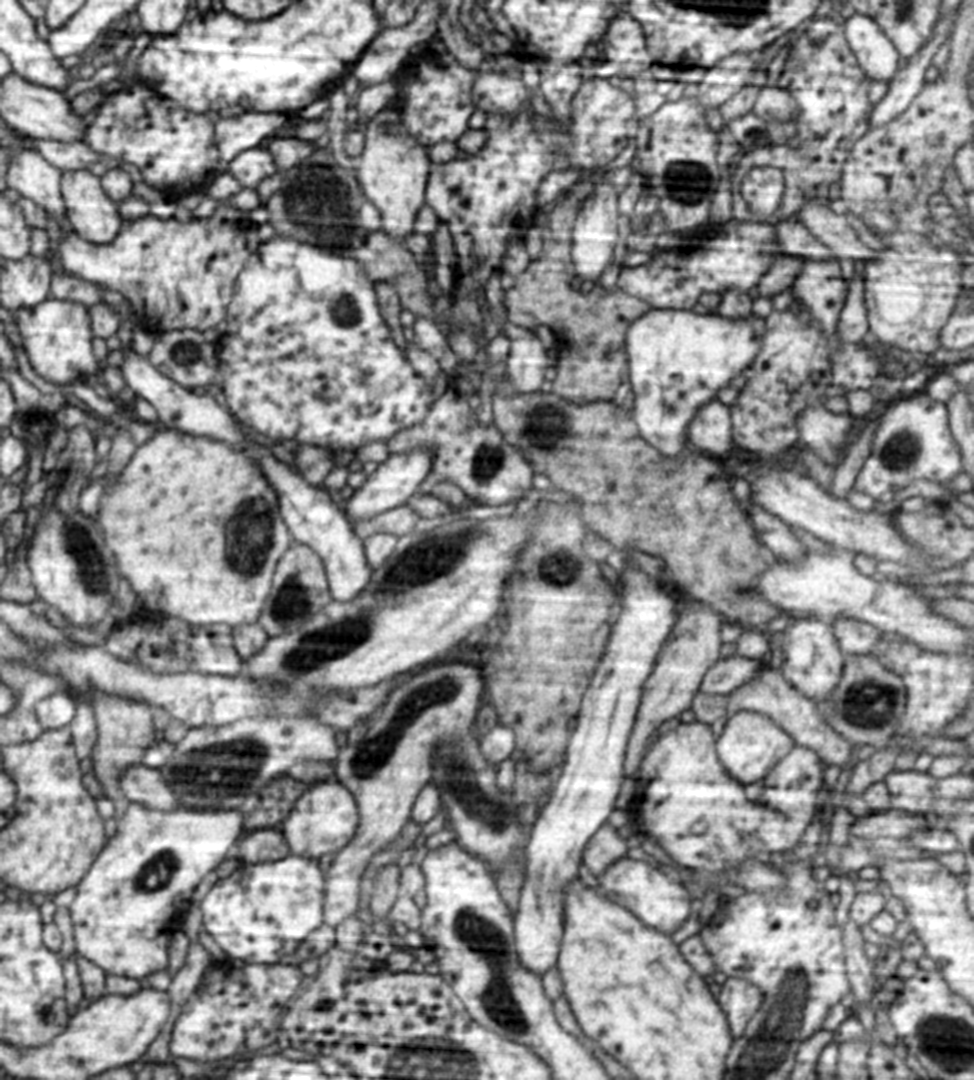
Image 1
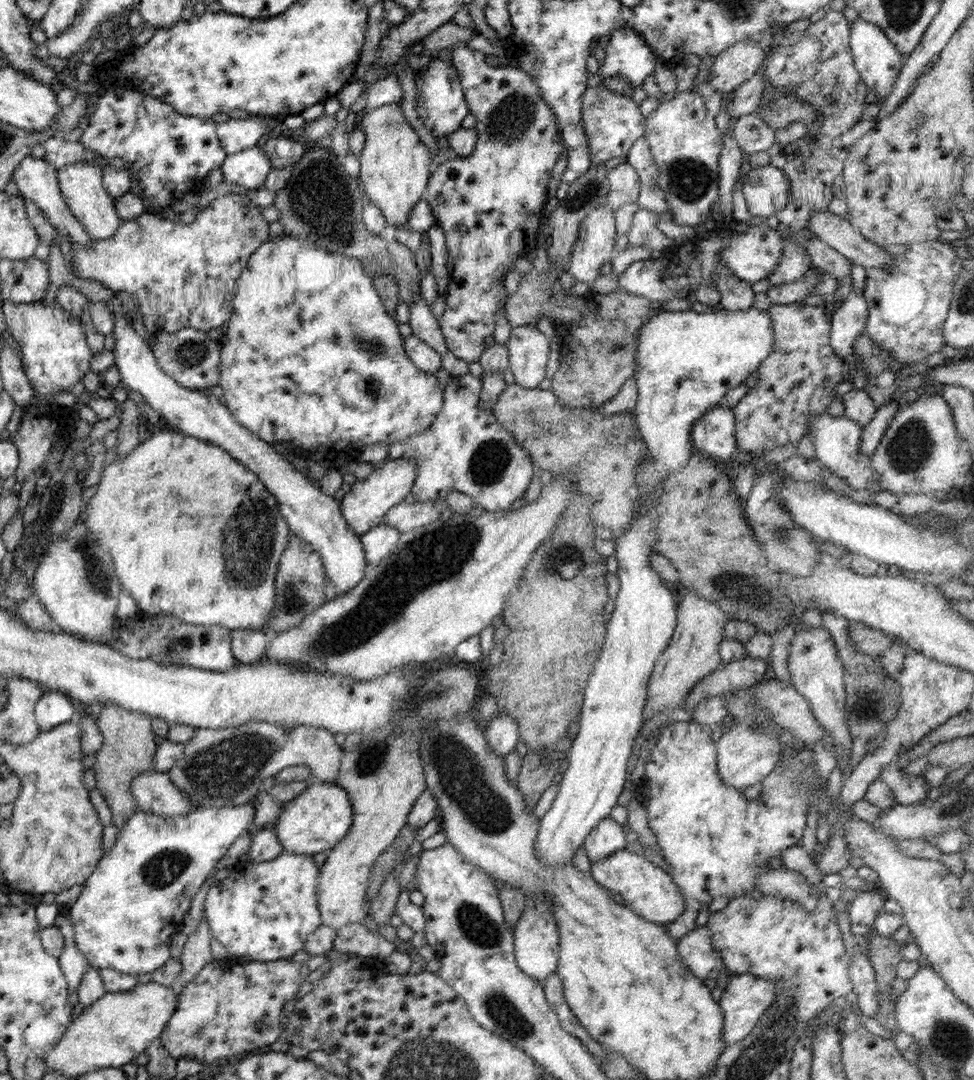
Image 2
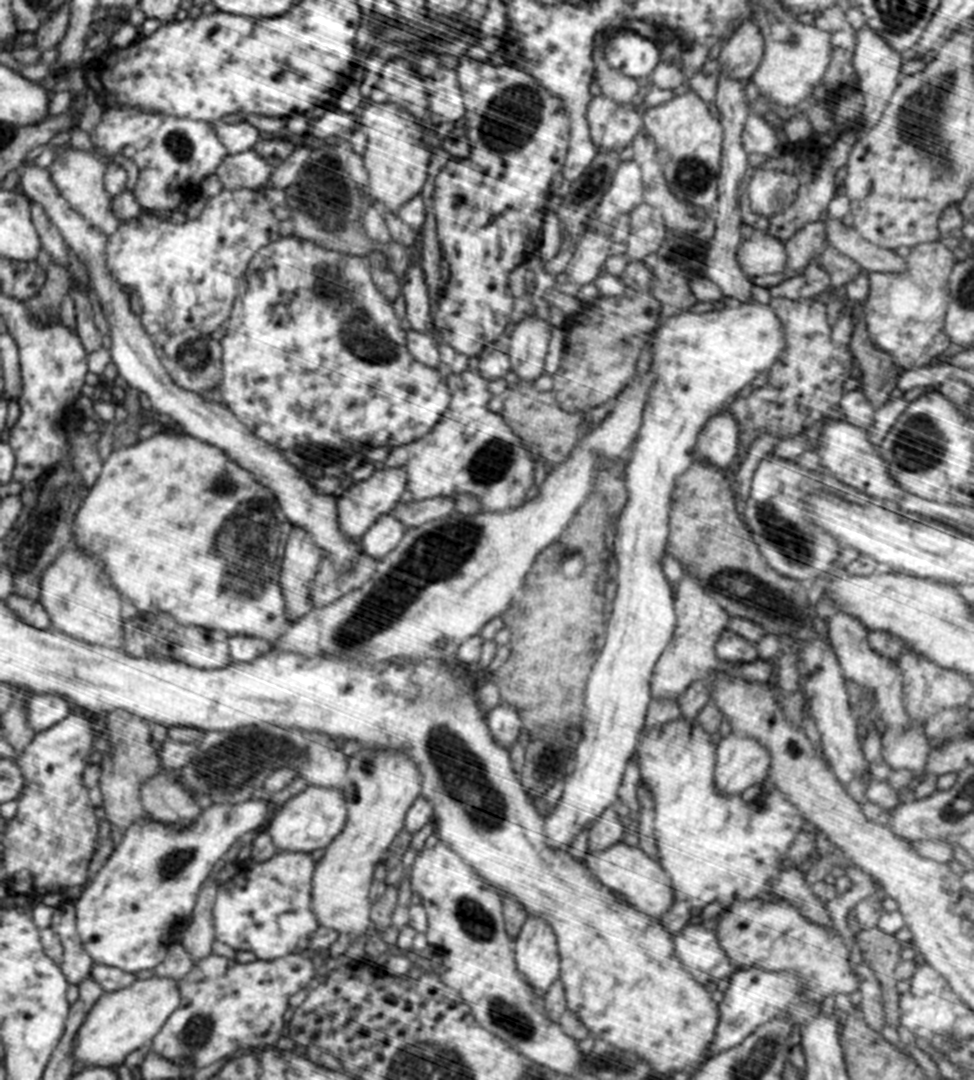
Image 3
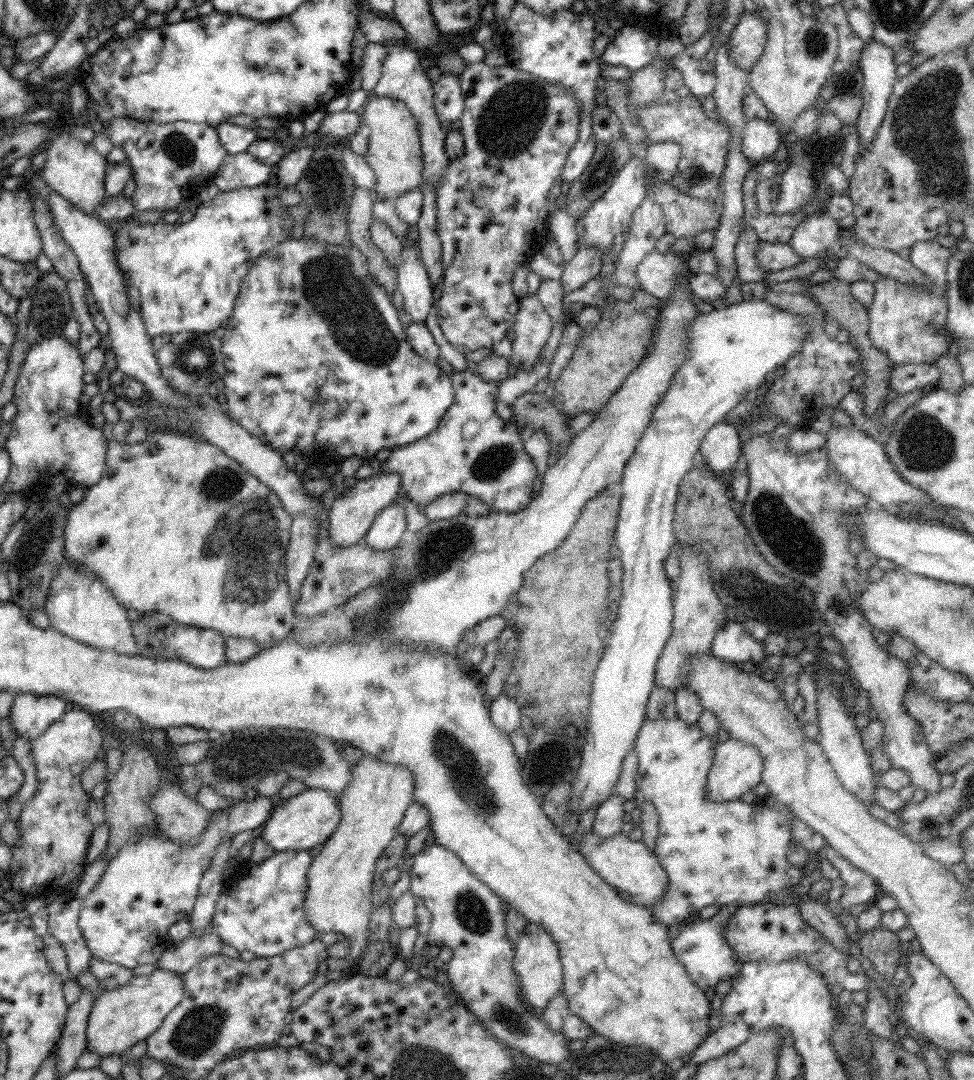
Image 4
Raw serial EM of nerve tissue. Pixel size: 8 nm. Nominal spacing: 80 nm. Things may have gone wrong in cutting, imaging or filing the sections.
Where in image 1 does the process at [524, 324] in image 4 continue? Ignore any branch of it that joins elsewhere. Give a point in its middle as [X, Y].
[528, 361]

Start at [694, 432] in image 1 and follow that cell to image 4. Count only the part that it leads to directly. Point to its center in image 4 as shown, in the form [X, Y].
[720, 448]

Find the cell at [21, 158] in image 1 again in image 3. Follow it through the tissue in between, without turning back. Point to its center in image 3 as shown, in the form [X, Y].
[131, 350]

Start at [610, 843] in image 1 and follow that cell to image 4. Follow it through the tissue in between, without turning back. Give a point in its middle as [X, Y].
[610, 818]

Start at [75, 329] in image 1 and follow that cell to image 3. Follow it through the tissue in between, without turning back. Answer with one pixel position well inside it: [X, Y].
[54, 370]

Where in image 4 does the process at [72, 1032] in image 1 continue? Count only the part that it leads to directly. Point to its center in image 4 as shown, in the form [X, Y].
[121, 1017]

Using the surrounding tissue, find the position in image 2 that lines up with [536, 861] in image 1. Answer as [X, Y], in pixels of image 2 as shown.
[536, 861]

